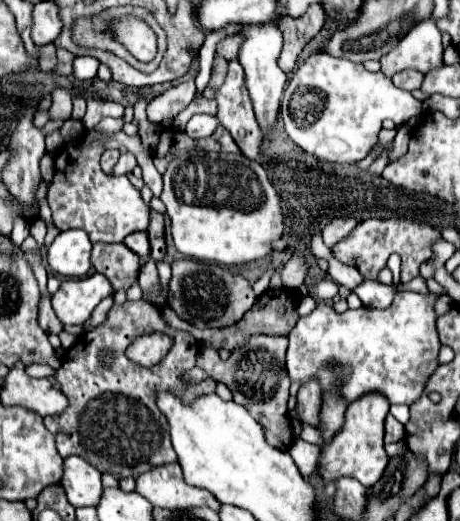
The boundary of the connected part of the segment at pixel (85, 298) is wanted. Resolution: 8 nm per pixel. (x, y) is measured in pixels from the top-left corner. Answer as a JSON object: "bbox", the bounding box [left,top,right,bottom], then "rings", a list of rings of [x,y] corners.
{"bbox":[52,273,112,325],"rings":[[[102,273],[84,279],[66,279],[52,295],[52,307],[64,325],[80,325],[88,321],[92,309],[112,293],[112,285]]]}

